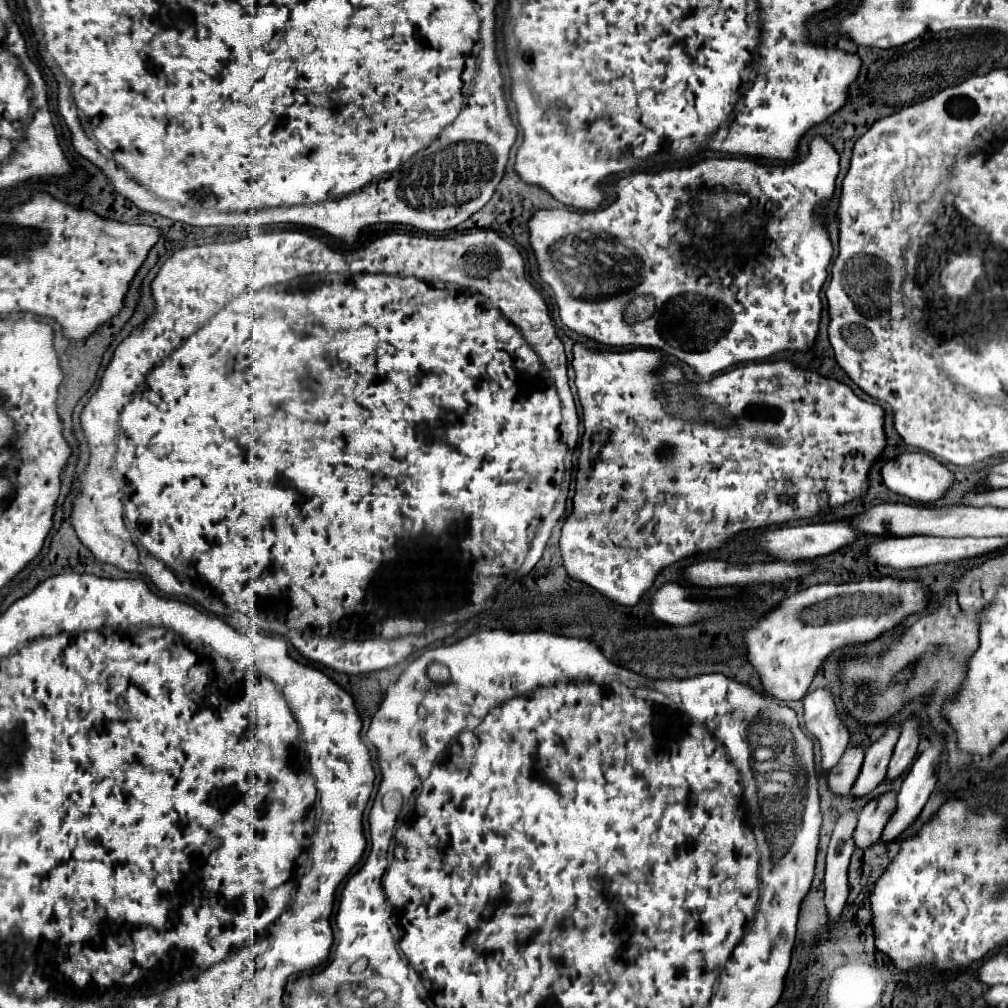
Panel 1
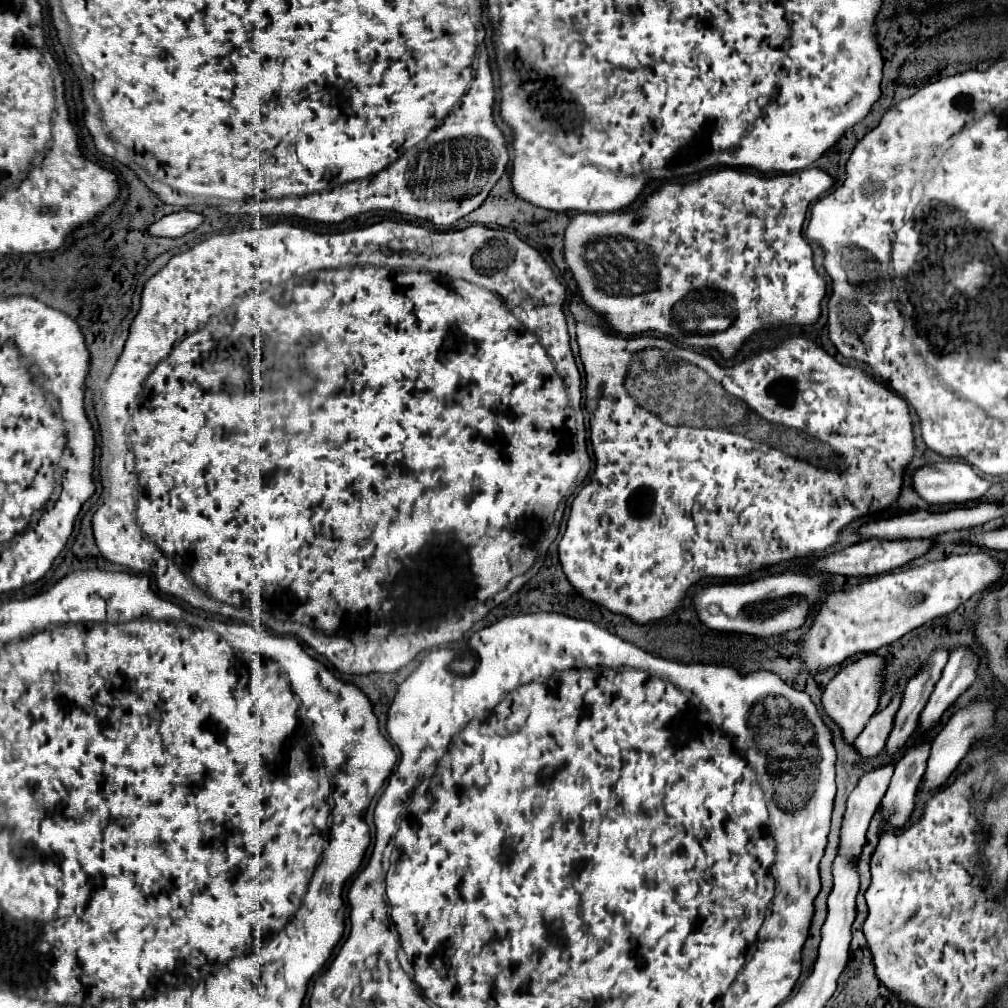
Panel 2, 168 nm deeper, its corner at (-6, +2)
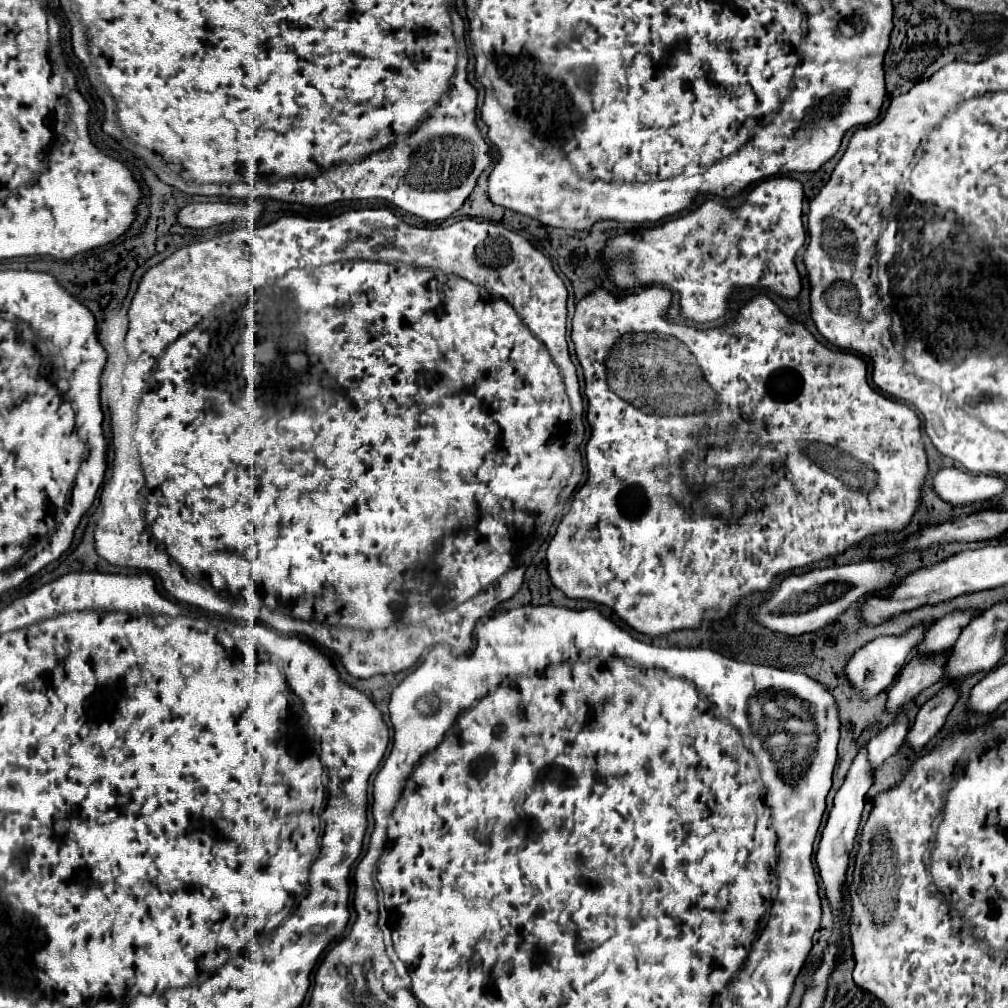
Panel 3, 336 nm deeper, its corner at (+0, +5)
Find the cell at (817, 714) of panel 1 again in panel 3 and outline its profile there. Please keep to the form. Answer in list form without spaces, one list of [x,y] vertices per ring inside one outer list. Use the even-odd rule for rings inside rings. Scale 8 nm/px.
[[[915,625],[915,627],[909,627],[905,633],[901,635],[887,635],[887,637],[877,637],[873,639],[871,643],[867,643],[865,647],[861,647],[853,657],[851,661],[847,663],[845,667],[845,673],[847,673],[847,679],[853,687],[861,689],[863,697],[873,697],[877,695],[879,691],[883,691],[889,683],[893,683],[893,679],[897,677],[897,673],[901,671],[907,655],[917,649],[923,639],[925,639],[925,633],[929,631],[929,625]]]

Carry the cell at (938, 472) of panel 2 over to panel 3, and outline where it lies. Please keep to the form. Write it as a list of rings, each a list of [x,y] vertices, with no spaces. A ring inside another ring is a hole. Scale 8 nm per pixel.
[[[945,467],[933,477],[933,487],[939,497],[951,505],[973,505],[1001,495],[1007,483],[995,475],[967,473]]]

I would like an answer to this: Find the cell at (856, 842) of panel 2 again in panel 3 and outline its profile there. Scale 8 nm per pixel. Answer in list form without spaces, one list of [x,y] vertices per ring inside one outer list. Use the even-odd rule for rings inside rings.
[[[901,713],[895,723],[891,723],[889,727],[885,727],[883,731],[879,731],[871,741],[869,741],[869,759],[871,765],[877,769],[889,755],[893,755],[897,751],[897,747],[901,745],[901,741],[907,735],[907,727],[909,727],[909,719],[907,713]]]

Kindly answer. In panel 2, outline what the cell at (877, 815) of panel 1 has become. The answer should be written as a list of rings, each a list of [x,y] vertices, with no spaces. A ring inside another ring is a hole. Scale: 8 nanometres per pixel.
[[[919,744],[895,764],[895,774],[879,804],[883,820],[889,822],[893,828],[903,828],[915,808],[915,792],[925,772],[927,756],[929,744]]]

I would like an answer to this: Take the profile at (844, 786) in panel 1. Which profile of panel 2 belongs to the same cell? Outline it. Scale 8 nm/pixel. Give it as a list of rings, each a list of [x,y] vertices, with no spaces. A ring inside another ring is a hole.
[[[897,696],[885,710],[875,714],[867,722],[865,730],[857,736],[857,740],[853,742],[853,748],[861,758],[871,758],[881,754],[881,750],[885,748],[885,740],[893,728],[893,716],[899,708],[899,702],[901,702],[901,696]]]

